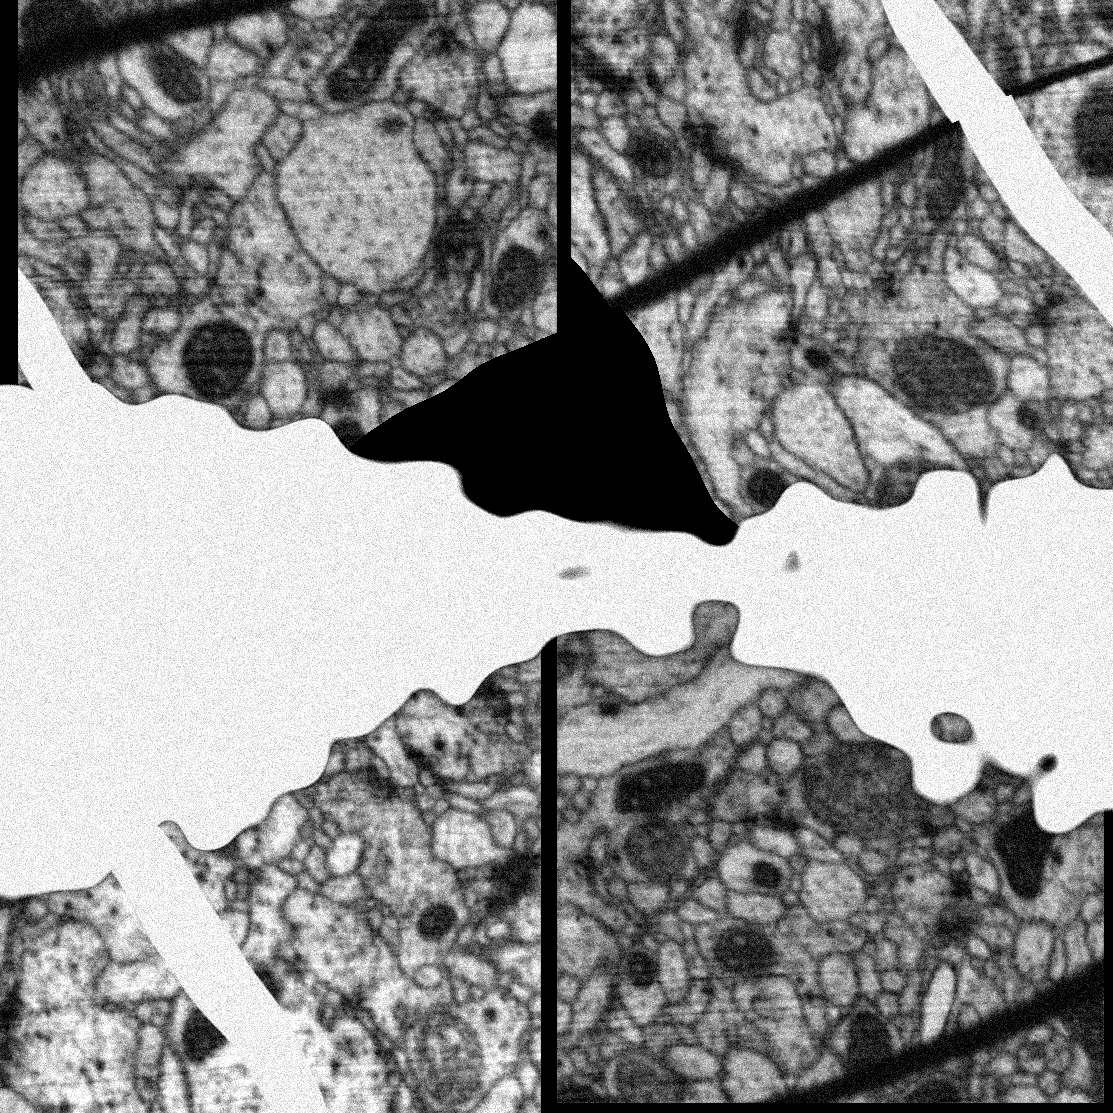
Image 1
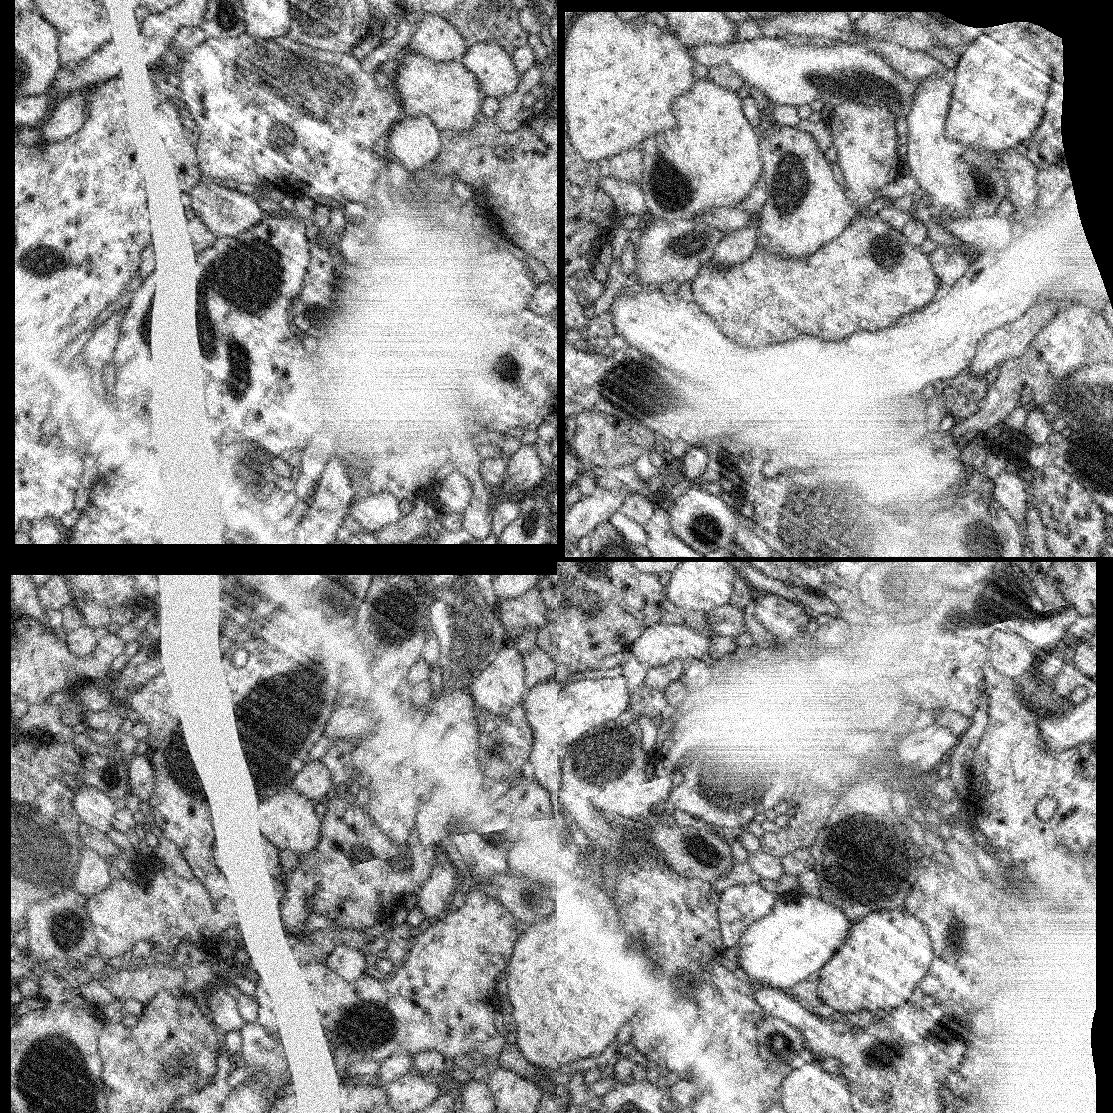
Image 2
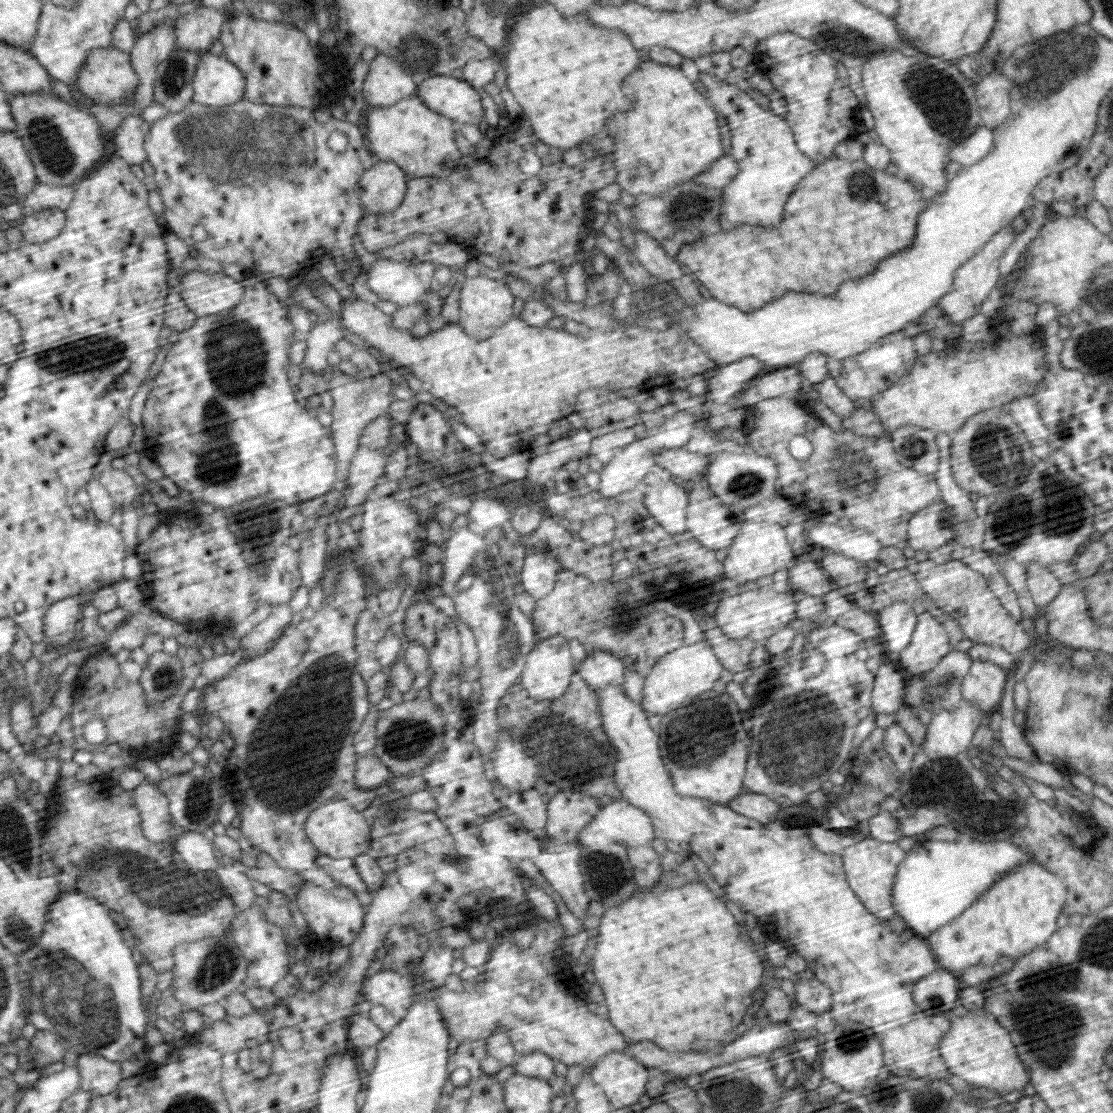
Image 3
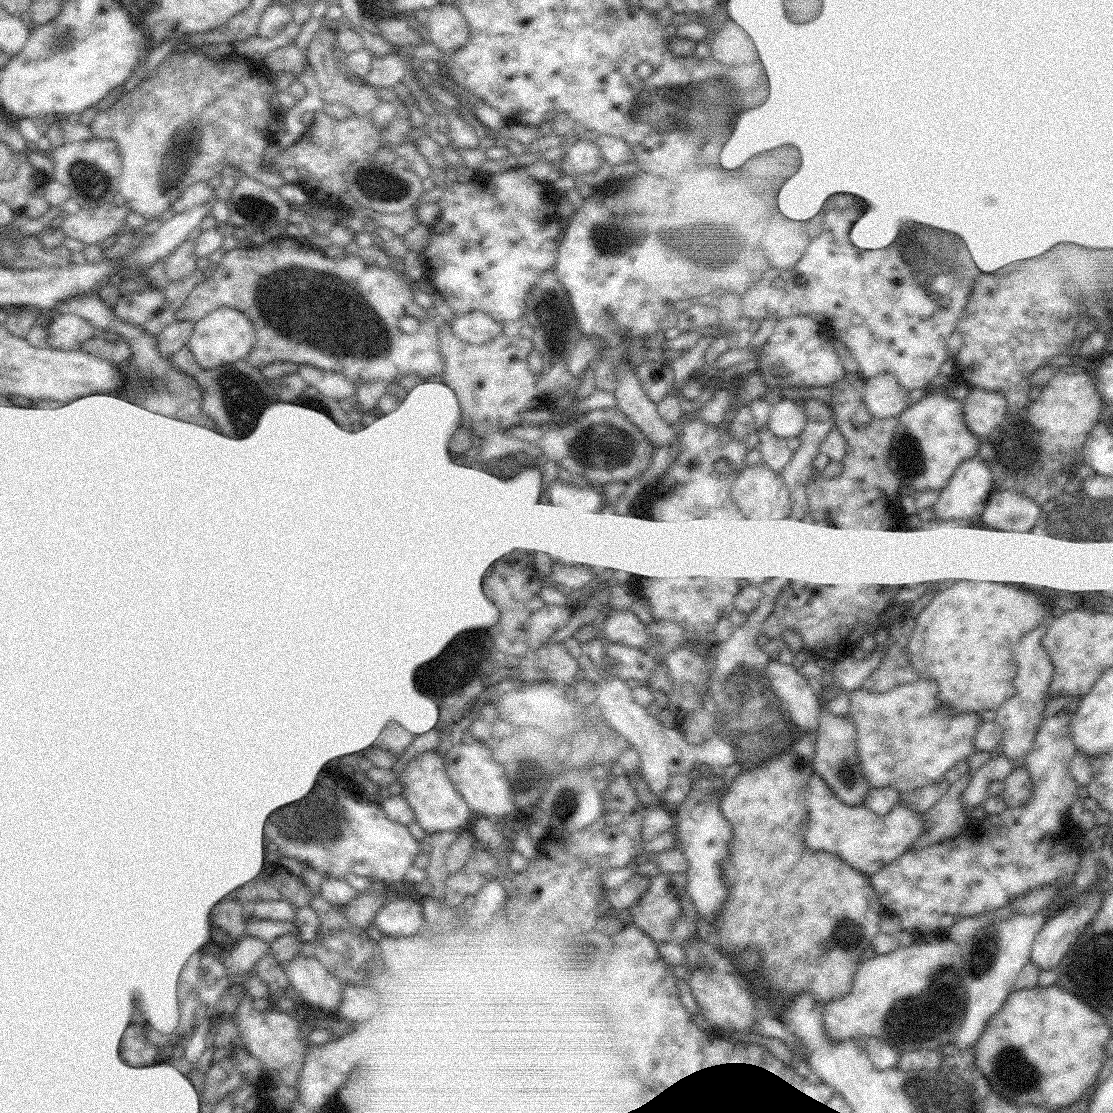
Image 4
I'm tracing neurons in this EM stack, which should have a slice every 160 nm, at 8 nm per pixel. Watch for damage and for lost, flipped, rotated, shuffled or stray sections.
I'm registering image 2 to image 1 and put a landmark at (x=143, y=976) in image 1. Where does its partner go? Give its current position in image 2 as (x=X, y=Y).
(x=213, y=198)

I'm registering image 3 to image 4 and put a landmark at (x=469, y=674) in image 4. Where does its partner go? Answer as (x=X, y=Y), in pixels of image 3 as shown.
(x=647, y=585)

